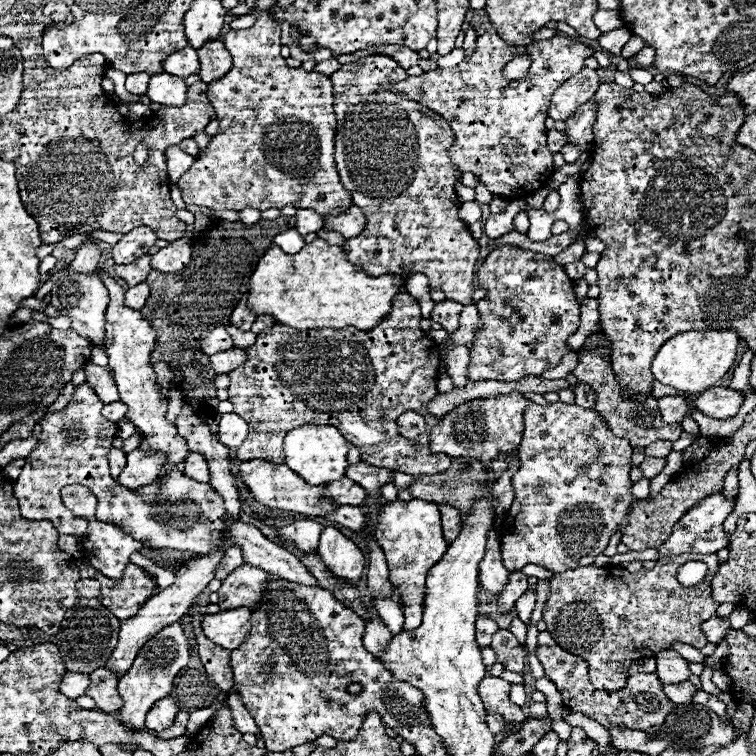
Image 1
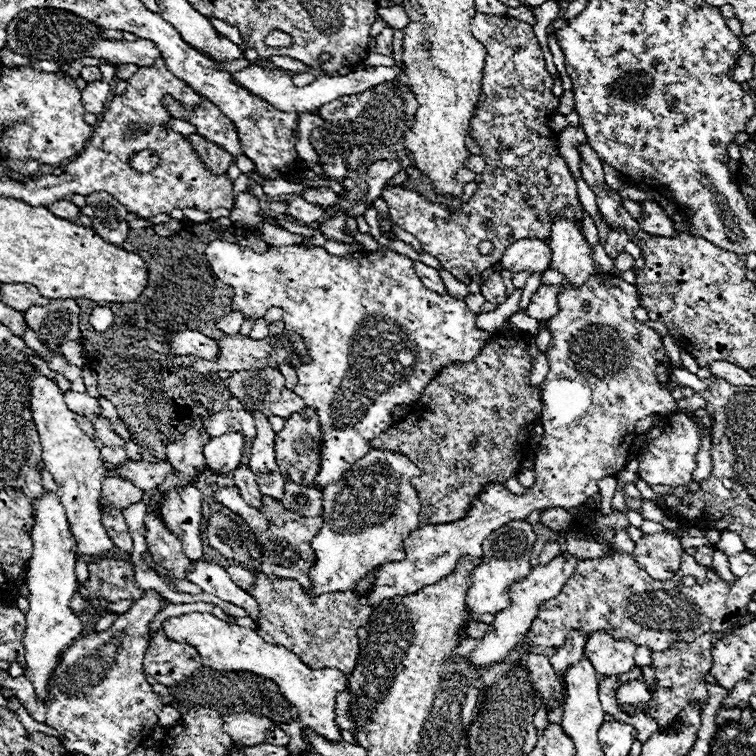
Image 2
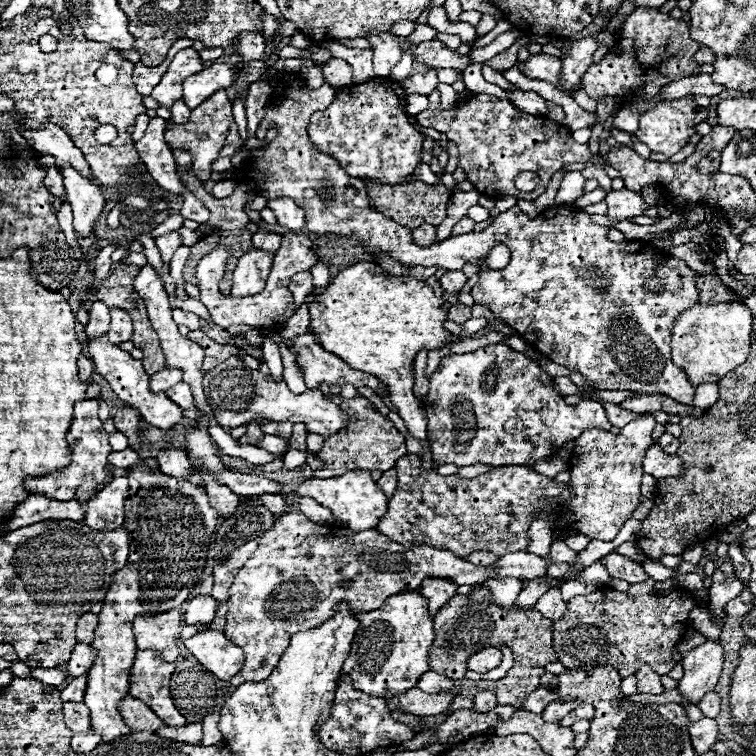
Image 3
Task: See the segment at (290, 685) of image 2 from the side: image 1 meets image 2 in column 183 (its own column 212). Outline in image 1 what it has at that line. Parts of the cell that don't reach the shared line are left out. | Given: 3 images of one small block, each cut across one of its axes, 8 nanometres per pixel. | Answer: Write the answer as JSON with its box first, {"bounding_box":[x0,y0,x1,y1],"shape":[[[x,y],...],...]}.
{"bounding_box":[202,606,250,650],"shape":[[[242,606],[218,614],[206,614],[202,618],[202,630],[214,644],[234,650],[240,648],[240,644],[246,640],[246,634],[250,632],[248,620],[250,620],[250,610]]]}

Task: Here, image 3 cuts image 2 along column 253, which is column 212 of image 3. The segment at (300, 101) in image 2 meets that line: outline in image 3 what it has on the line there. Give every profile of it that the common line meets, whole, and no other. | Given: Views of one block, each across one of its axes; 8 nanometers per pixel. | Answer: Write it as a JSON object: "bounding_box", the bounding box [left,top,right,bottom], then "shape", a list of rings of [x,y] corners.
{"bounding_box":[184,64,232,108],"shape":[[[212,64],[198,74],[192,74],[184,80],[184,96],[186,106],[196,108],[206,98],[210,98],[218,90],[228,90],[232,84],[232,66],[230,64]]]}

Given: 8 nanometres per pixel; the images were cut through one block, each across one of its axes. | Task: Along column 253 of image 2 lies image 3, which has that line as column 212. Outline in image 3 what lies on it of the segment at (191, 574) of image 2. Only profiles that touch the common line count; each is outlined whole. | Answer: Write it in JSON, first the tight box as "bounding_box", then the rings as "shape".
{"bounding_box":[184,596,218,626],"shape":[[[196,596],[188,602],[186,612],[184,612],[184,622],[186,624],[194,624],[194,626],[208,626],[216,614],[218,608],[218,600],[214,600],[212,596]]]}

